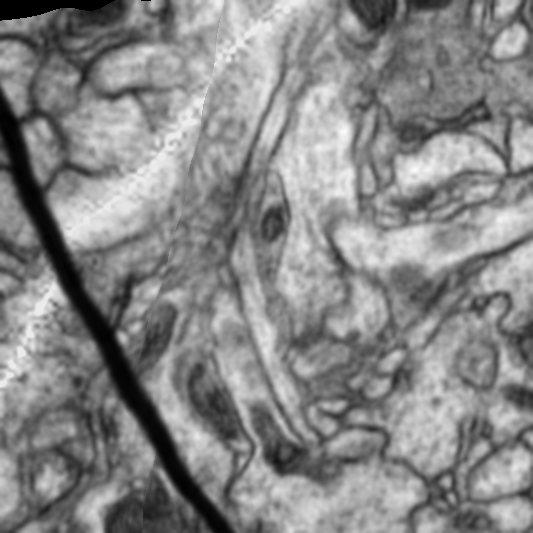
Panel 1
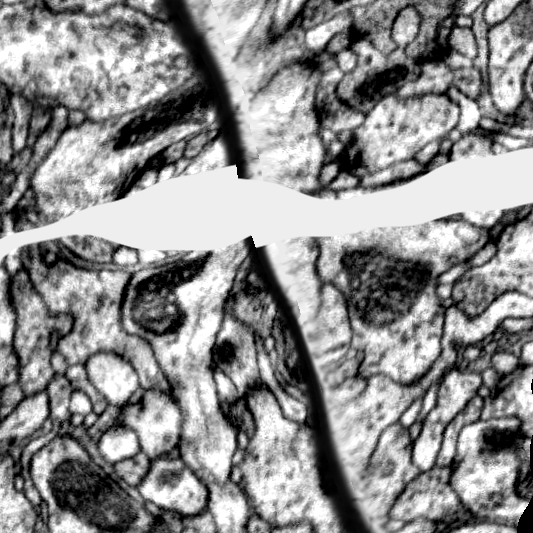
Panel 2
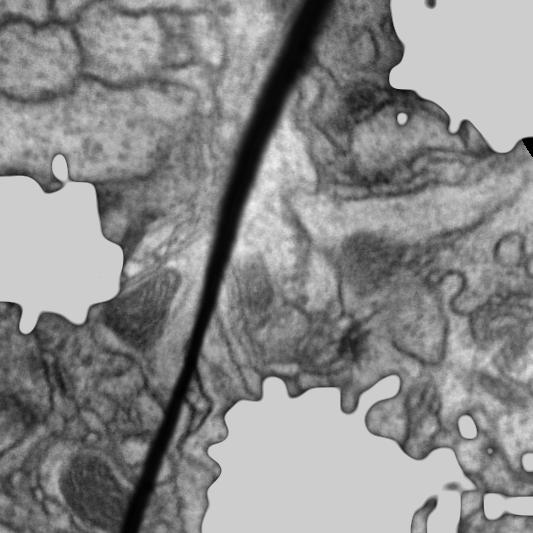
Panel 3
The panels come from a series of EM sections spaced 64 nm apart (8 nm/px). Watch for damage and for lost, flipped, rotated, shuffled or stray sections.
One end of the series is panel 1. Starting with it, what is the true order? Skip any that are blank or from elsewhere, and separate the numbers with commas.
1, 3, 2

